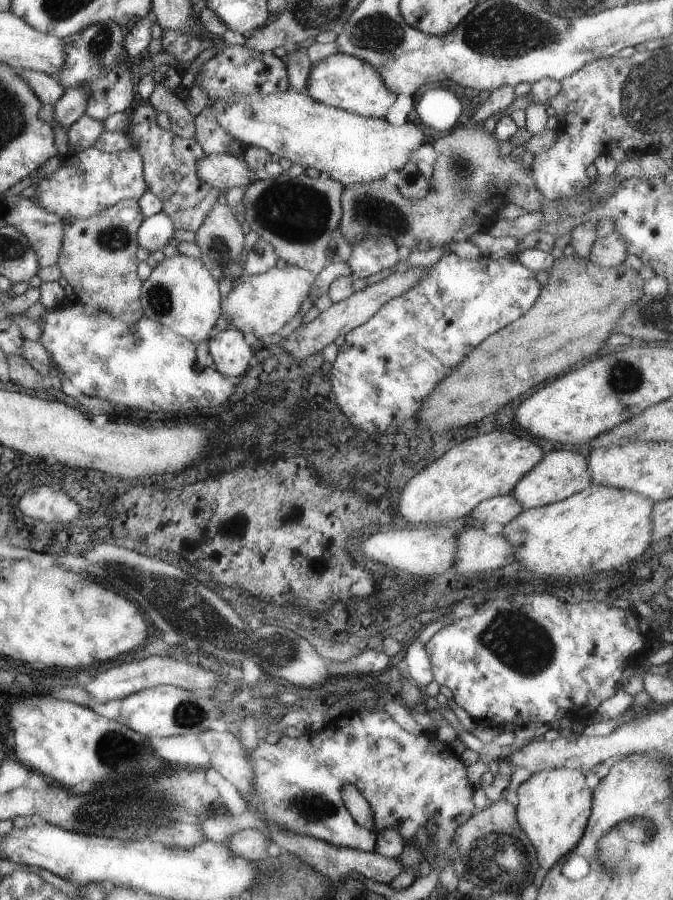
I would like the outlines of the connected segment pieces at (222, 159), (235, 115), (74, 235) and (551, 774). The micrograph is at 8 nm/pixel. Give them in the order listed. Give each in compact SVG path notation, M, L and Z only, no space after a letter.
M207 154L197 162L195 174L209 186L217 187L221 192L233 186L246 187L250 182L259 180L262 173L251 170L247 164L228 154Z
M288 89L286 92L271 95L231 92L229 96L217 96L213 100L208 100L206 107L215 124L219 124L223 132L244 147L258 147L269 152L270 156L275 154L279 159L286 158L304 169L313 168L322 176L340 182L344 187L353 183L370 183L373 180L383 179L390 170L397 172L407 161L407 154L423 145L422 131L413 126L411 119L401 127L395 128L389 119L381 120L349 113L317 103L317 100L308 95L291 92Z
M120 200L101 210L97 214L88 216L84 219L65 219L62 220L62 243L56 260L60 274L65 278L66 284L69 284L76 295L75 300L80 303L89 303L94 301L100 307L105 309L110 315L117 317L122 323L129 327L136 325L138 318L142 315L140 303L140 284L135 268L137 268L137 250L136 230L143 220L136 200Z
M568 768L540 770L530 775L518 788L516 819L533 845L537 862L549 870L579 842L591 810L592 792L585 784L584 772Z

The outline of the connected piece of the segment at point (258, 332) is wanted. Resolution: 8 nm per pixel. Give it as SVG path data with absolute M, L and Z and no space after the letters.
M286 265L282 269L270 268L261 274L240 275L231 282L231 289L226 296L220 298L220 316L227 319L228 329L241 331L243 334L251 332L257 339L268 339L271 334L280 331L281 327L297 312L300 302L308 296L310 287L316 274Z

